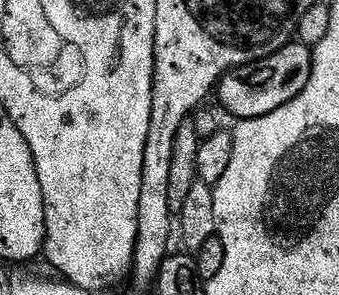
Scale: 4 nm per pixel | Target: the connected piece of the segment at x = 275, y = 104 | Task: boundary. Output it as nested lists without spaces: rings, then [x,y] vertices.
[[[291,42],[276,54],[243,68],[233,68],[222,77],[217,89],[221,107],[230,111],[238,120],[255,120],[272,110],[280,110],[292,98],[296,98],[308,86],[314,69],[314,54],[305,44]]]

